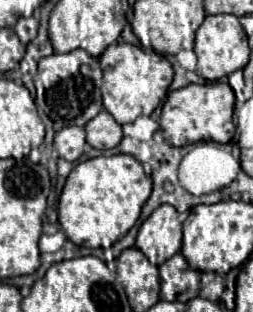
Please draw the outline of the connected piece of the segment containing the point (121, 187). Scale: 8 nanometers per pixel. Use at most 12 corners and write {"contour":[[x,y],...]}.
{"contour":[[130,154],[74,166],[64,234],[110,248],[136,224],[152,178]]}

